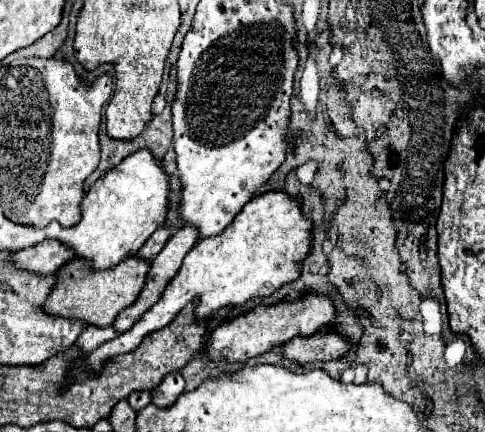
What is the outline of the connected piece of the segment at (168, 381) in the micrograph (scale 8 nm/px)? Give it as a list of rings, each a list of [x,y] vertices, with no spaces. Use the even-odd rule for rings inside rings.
[[[175,371],[169,373],[163,379],[163,383],[151,391],[151,397],[157,407],[169,407],[183,391],[185,391],[185,379],[181,377],[179,371]]]

